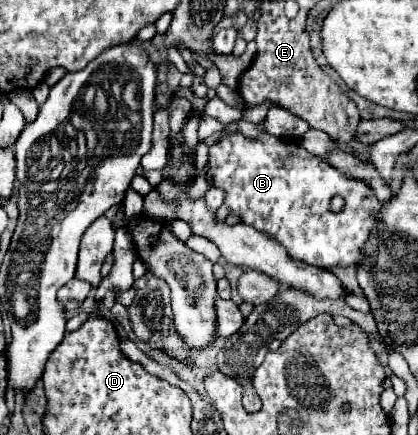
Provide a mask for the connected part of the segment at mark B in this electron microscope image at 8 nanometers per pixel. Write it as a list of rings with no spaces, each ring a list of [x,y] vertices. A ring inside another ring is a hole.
[[[241,131],[225,133],[215,145],[209,147],[209,173],[213,175],[213,187],[225,191],[225,205],[229,207],[231,215],[239,215],[241,223],[273,237],[293,259],[321,269],[345,269],[359,265],[365,259],[365,243],[381,225],[381,201],[365,181],[347,177],[345,173],[329,167],[320,157],[309,153],[299,143],[269,135],[267,131],[261,131],[255,139],[245,137]],[[333,195],[341,195],[345,199],[341,211],[331,211]]]

